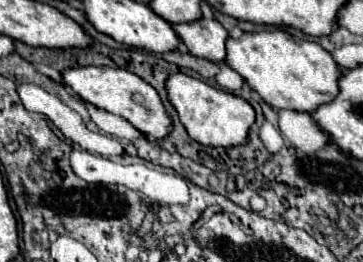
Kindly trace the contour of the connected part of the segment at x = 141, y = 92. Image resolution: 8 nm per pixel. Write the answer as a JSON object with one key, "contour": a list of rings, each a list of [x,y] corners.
{"contour":[[[112,66],[66,68],[62,72],[62,82],[68,88],[72,88],[88,104],[128,120],[142,134],[150,134],[152,138],[164,138],[172,128],[172,122],[170,122],[168,114],[164,112],[164,106],[156,94],[156,90],[148,82],[144,82],[142,78],[138,78],[136,74],[132,74],[128,70],[112,68]]]}

